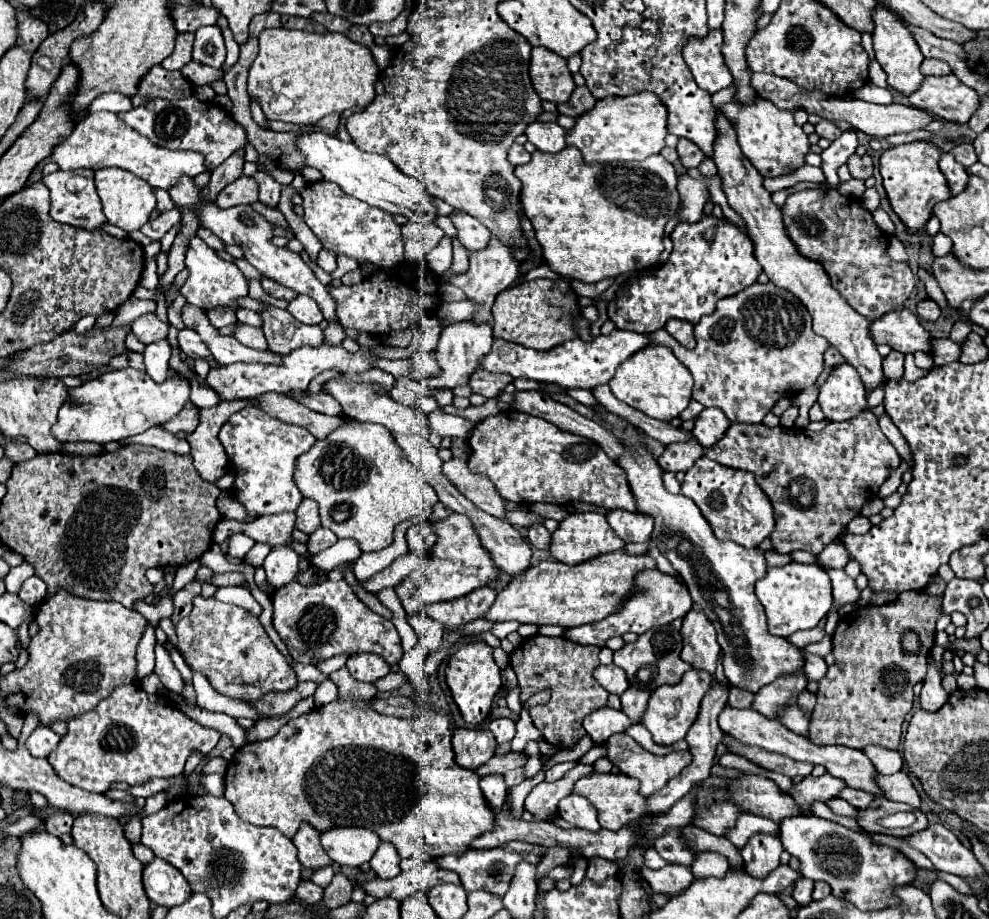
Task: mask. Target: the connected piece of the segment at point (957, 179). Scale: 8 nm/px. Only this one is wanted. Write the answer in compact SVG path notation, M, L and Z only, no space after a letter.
M944 152L942 158L940 158L940 172L946 176L948 180L948 188L950 188L950 194L956 196L960 194L964 188L966 188L966 182L968 182L968 174L966 174L966 168L960 166L952 154Z

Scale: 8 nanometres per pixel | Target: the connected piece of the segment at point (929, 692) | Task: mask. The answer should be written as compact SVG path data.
M928 654L928 672L926 678L922 682L922 694L920 694L920 704L924 710L938 710L946 704L948 694L942 688L942 676L940 676L940 668L936 666L934 658Z

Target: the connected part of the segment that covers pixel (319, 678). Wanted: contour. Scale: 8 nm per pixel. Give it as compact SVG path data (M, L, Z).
M293 660L292 668L299 682L314 681L320 683L327 678L327 676L322 674L313 664L302 664Z

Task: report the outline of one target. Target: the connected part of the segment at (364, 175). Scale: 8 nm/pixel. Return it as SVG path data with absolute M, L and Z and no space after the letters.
M312 132L312 134L298 136L296 148L304 156L306 166L318 168L324 180L338 184L346 194L356 196L358 200L364 200L370 206L378 206L390 214L404 214L412 222L420 222L420 224L434 222L436 208L424 184L416 178L402 174L386 156L366 154L356 144L352 142L346 144L338 140L336 136L330 136L324 132Z

